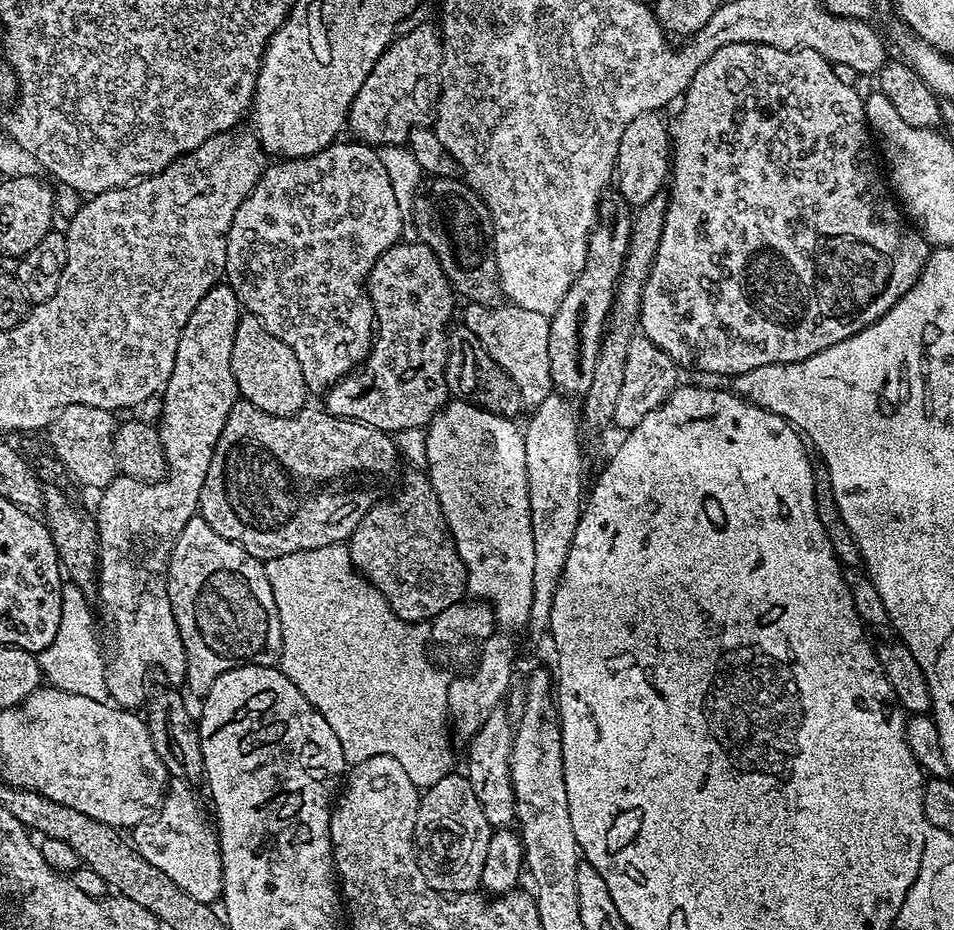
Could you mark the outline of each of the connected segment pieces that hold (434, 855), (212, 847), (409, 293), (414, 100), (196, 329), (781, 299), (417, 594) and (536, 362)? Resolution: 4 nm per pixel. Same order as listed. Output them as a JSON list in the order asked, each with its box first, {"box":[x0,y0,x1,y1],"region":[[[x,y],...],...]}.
[{"box":[416,775,494,894],"region":[[[456,775],[443,776],[421,795],[416,819],[418,866],[433,890],[445,894],[474,892],[480,888],[486,846],[494,831],[467,775]]]},{"box":[130,779,224,905],"region":[[[173,779],[168,785],[164,803],[160,805],[155,816],[150,820],[137,824],[131,829],[130,840],[142,858],[146,858],[151,865],[162,870],[186,894],[195,901],[215,905],[221,899],[224,890],[224,867],[220,853],[220,838],[216,834],[215,823],[204,813],[198,797],[192,793],[193,785],[187,780]]]},{"box":[326,242,458,434],"region":[[[398,242],[383,252],[370,270],[366,287],[376,315],[372,348],[355,372],[349,372],[328,389],[326,411],[332,416],[357,420],[389,434],[404,432],[407,428],[423,429],[450,400],[444,371],[448,357],[448,333],[453,323],[452,311],[456,308],[458,297],[430,246],[419,242]]]},{"box":[347,23,444,146],"region":[[[435,23],[422,24],[405,36],[397,35],[380,55],[378,62],[374,62],[374,70],[366,74],[366,82],[362,82],[362,90],[358,90],[348,111],[347,131],[349,133],[352,131],[357,141],[373,146],[404,144],[413,128],[423,128],[433,119],[436,103],[440,100],[440,71],[443,57],[444,42]]]},{"box":[94,282,241,709],"region":[[[227,282],[215,284],[206,294],[206,298],[202,298],[202,302],[198,302],[198,306],[194,306],[194,314],[190,314],[190,322],[186,322],[186,326],[182,330],[182,338],[178,338],[178,354],[174,358],[174,370],[166,382],[162,393],[164,401],[160,404],[161,416],[158,431],[168,467],[164,479],[149,482],[118,474],[99,493],[100,501],[96,504],[96,512],[94,511],[96,533],[100,539],[98,545],[98,589],[100,588],[100,604],[104,607],[104,620],[108,623],[109,630],[112,631],[112,656],[110,652],[110,659],[104,666],[104,673],[106,674],[108,700],[118,708],[143,709],[154,688],[152,686],[152,676],[154,675],[164,676],[163,683],[168,686],[183,685],[188,675],[187,654],[182,646],[182,634],[178,634],[178,622],[174,618],[174,610],[170,606],[170,598],[168,597],[168,563],[172,557],[174,542],[178,542],[178,534],[182,534],[182,526],[186,526],[186,522],[190,522],[190,518],[197,515],[200,507],[200,495],[202,494],[202,482],[206,482],[206,470],[210,470],[210,458],[214,458],[214,446],[222,434],[222,426],[226,426],[226,418],[230,414],[230,410],[235,406],[236,401],[241,399],[238,386],[234,382],[234,374],[230,370],[230,350],[234,350],[234,330],[238,330],[241,315],[240,300]]]},{"box":[639,44,930,378],"region":[[[765,44],[722,46],[722,50],[718,50],[718,54],[710,54],[710,58],[698,70],[698,74],[694,74],[688,91],[684,93],[682,103],[679,105],[679,108],[681,107],[680,117],[677,118],[676,125],[673,123],[670,128],[670,188],[672,184],[672,192],[670,191],[667,195],[668,214],[662,230],[662,242],[658,242],[658,254],[654,258],[652,269],[646,278],[646,286],[642,290],[642,306],[640,307],[639,331],[650,342],[654,342],[654,346],[658,346],[658,350],[670,354],[670,358],[677,366],[683,366],[685,369],[687,369],[686,367],[697,368],[698,371],[709,372],[712,376],[731,378],[738,374],[746,374],[746,370],[754,370],[754,366],[789,364],[790,362],[805,360],[838,342],[850,339],[866,326],[873,324],[878,318],[882,318],[882,314],[886,314],[886,310],[890,310],[894,306],[894,302],[898,302],[906,294],[906,290],[910,290],[914,286],[914,282],[918,282],[918,278],[924,269],[924,263],[927,262],[930,255],[930,245],[906,219],[897,197],[890,191],[889,181],[882,171],[882,164],[878,159],[877,149],[874,147],[873,133],[867,125],[868,119],[864,113],[864,96],[861,93],[856,93],[856,90],[853,85],[841,82],[838,79],[838,74],[834,74],[832,65],[828,63],[826,58],[822,58],[822,54],[818,54],[809,48],[782,50]]]},{"box":[348,470,468,624],"region":[[[414,470],[407,474],[404,492],[394,498],[377,501],[362,518],[355,532],[348,539],[353,567],[369,583],[375,585],[400,620],[422,624],[428,622],[443,610],[459,603],[467,593],[468,571],[457,546],[449,532],[448,523],[442,514],[441,503],[425,471]]]},{"box":[463,302,554,410],"region":[[[507,302],[496,308],[468,304],[465,309],[463,327],[470,329],[490,358],[494,358],[494,362],[498,362],[498,366],[510,374],[524,405],[535,410],[554,392],[550,372],[549,317],[537,314],[535,310],[522,310],[522,306]]]}]

